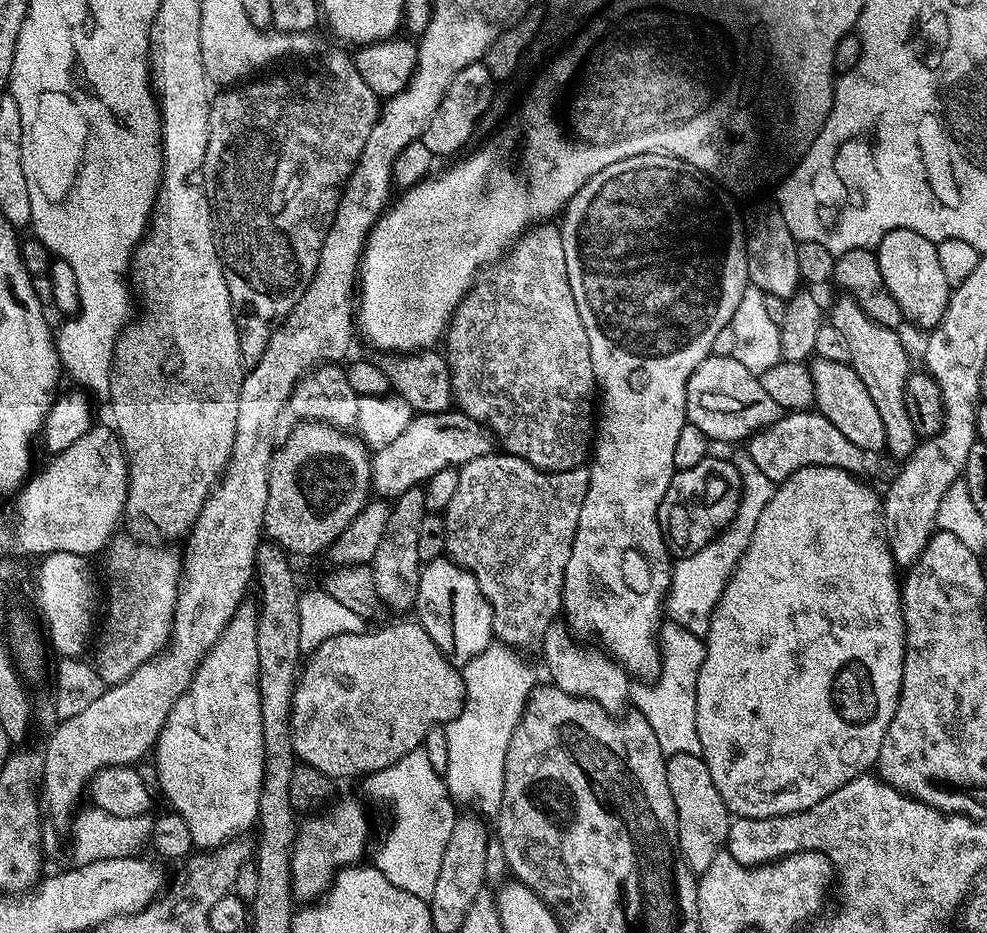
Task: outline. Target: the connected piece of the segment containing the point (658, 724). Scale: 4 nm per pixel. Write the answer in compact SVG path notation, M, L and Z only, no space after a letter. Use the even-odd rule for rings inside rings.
M747 454L735 457L734 463L740 471L740 511L737 512L735 521L722 534L717 535L716 539L702 546L702 550L681 556L673 563L672 581L666 597L666 616L676 624L665 623L662 628L660 675L651 682L640 682L642 684L637 688L635 685L630 692L631 703L636 703L633 704L635 711L642 713L646 722L650 722L650 730L654 730L654 738L658 738L658 746L662 746L665 757L674 754L700 755L696 725L696 683L704 661L705 641L701 638L707 637L708 622L716 609L716 603L754 534L755 515L761 512L764 501L770 499L774 491L772 480L762 474L755 460Z

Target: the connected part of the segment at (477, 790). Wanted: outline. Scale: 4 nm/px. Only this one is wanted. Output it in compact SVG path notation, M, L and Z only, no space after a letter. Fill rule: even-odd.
M493 642L469 664L463 665L464 708L458 714L458 718L451 720L445 727L449 765L446 766L443 775L434 772L430 766L429 755L421 746L398 758L398 762L363 777L362 784L366 795L392 804L392 829L389 830L388 837L385 838L384 845L374 860L374 867L390 882L394 882L398 890L406 890L406 894L414 894L414 898L431 901L434 894L434 885L438 883L438 870L442 867L442 854L446 854L450 834L458 819L458 811L456 812L455 806L452 805L452 796L464 804L475 801L489 814L500 811L506 750L510 746L510 738L518 726L520 717L524 715L524 705L527 704L528 697L532 695L533 687L537 683L531 666L516 652L519 651L515 647Z

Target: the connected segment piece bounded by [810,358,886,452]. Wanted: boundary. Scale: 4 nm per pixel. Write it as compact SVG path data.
M816 358L811 361L810 367L816 395L815 411L834 422L834 426L838 426L838 430L854 442L854 446L862 446L862 450L881 451L886 438L886 430L882 430L882 417L870 399L870 390L862 386L862 378L858 378L852 365Z

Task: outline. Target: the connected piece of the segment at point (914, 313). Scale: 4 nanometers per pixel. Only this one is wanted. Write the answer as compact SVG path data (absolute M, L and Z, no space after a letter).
M890 230L875 249L878 266L882 270L884 288L898 302L901 317L923 330L931 330L944 316L950 295L950 285L938 262L938 250L931 240L922 238L914 230Z

